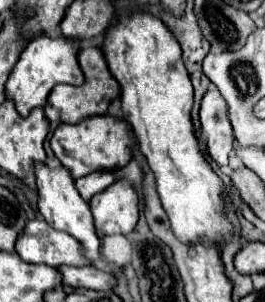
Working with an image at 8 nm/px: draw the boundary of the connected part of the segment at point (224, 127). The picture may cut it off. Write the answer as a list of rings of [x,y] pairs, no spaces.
[[[210,89],[200,107],[200,123],[206,135],[206,147],[210,157],[220,165],[228,165],[228,157],[232,153],[234,133],[228,119],[228,107],[218,89]]]

